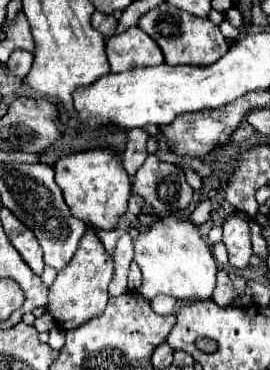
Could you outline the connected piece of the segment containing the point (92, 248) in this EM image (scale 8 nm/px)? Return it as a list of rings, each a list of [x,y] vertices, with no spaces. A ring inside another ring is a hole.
[[[87,228],[71,264],[67,264],[67,268],[57,274],[55,282],[49,288],[47,312],[53,316],[55,324],[61,330],[77,328],[79,324],[83,324],[103,312],[103,308],[107,306],[107,286],[109,286],[111,278],[113,278],[113,258],[111,258],[111,254],[105,252],[97,234],[91,228]]]

